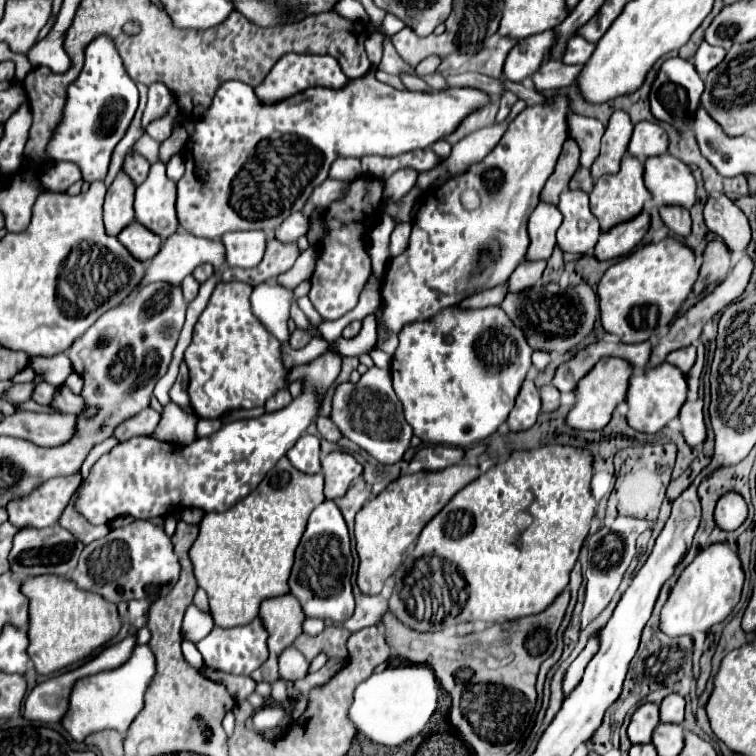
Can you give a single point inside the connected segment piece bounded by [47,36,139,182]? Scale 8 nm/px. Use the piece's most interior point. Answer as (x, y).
(103, 100)

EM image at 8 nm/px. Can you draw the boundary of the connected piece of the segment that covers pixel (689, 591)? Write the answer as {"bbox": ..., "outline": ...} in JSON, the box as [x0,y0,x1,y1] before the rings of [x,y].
{"bbox":[659,544,743,636],"outline":[[[711,544],[681,572],[665,606],[661,608],[659,628],[667,636],[695,636],[723,622],[737,606],[743,588],[743,570],[737,552],[727,544]]]}

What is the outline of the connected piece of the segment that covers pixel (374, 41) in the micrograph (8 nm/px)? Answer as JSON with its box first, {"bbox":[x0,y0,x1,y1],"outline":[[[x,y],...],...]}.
{"bbox":[365,34,385,66],"outline":[[[371,34],[365,42],[365,50],[372,66],[378,66],[383,56],[383,46],[385,46],[385,36],[383,34]]]}

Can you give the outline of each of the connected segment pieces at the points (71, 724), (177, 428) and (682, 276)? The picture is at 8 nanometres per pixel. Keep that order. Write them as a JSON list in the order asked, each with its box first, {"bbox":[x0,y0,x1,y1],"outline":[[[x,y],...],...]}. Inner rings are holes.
[{"bbox":[63,644,157,742],"outline":[[[143,644],[143,646],[135,648],[133,656],[121,668],[79,680],[73,686],[69,712],[63,716],[63,728],[77,742],[83,742],[85,736],[99,732],[99,730],[113,728],[117,732],[127,732],[129,724],[143,708],[143,698],[155,676],[155,668],[157,666],[155,666],[153,650],[147,644]]]},{"bbox":[151,402,195,444],"outline":[[[171,402],[163,408],[161,422],[151,434],[155,440],[165,442],[179,442],[179,444],[191,444],[195,440],[195,414],[183,414],[181,408]]]},{"bbox":[597,238,697,344],"outline":[[[665,238],[665,242],[647,244],[621,258],[613,264],[597,286],[601,326],[605,332],[619,336],[625,344],[647,342],[649,338],[661,336],[675,314],[679,312],[683,300],[689,296],[693,282],[697,280],[697,264],[693,250],[685,244]]]}]

